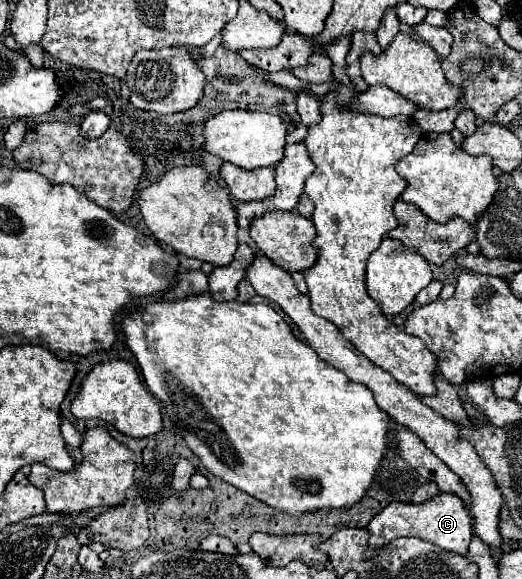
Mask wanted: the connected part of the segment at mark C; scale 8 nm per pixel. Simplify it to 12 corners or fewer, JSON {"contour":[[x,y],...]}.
{"contour":[[451,493],[395,501],[365,529],[367,547],[419,537],[465,555],[471,515]]}

